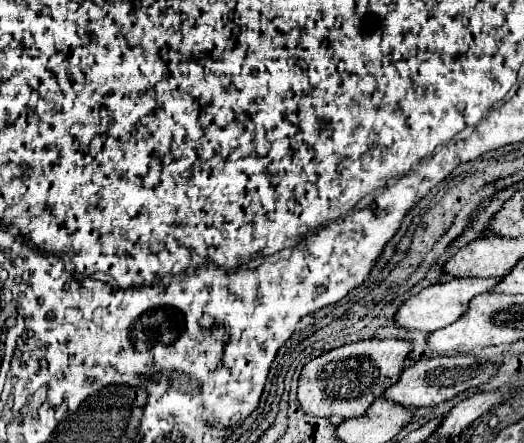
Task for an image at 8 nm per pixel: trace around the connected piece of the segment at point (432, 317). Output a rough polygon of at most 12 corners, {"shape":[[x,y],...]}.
{"shape":[[447,278],[409,298],[395,324],[435,332],[501,278]]}

